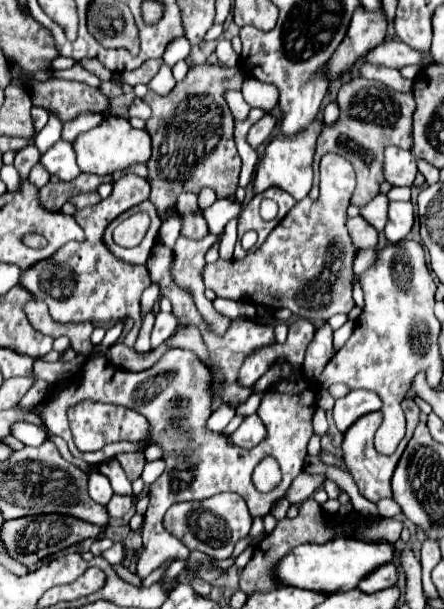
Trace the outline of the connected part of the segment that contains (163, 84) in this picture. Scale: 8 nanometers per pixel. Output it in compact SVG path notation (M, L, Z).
M162 65L160 71L158 71L158 75L148 83L150 91L154 91L154 93L158 93L158 95L166 95L166 93L170 93L174 85L176 85L176 79L174 79L172 69L170 69L168 65Z

